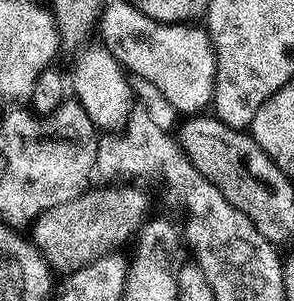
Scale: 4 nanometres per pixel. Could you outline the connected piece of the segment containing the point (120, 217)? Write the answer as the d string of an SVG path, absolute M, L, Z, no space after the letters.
M114 185L111 189L91 187L76 199L41 213L32 225L32 243L55 274L69 275L80 267L88 267L88 263L96 263L96 259L111 251L121 250L118 248L142 228L145 213L146 199L132 185Z

